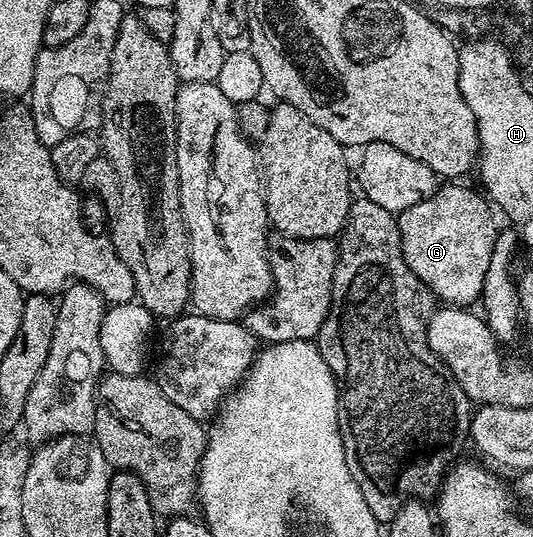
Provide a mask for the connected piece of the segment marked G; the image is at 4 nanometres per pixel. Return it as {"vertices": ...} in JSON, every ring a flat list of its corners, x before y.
{"vertices":[[445,183,427,199,407,207,397,214,397,226,401,236,403,259,407,259,407,267,415,271,438,302,449,307,469,307,480,302,483,291,483,279,487,279,487,267,491,267,491,251,495,251,495,239,499,232,499,224,493,218,495,209,480,192,461,185,465,183]]}

